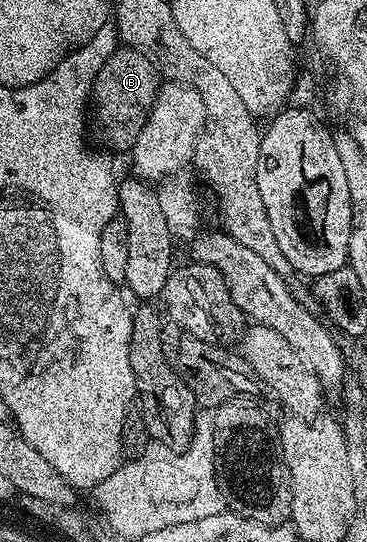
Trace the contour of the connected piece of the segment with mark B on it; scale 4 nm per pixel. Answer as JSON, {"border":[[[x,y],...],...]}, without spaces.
{"border":[[[116,48],[112,56],[100,68],[100,72],[94,81],[92,91],[92,114],[98,117],[98,134],[114,150],[133,151],[134,141],[140,136],[140,132],[146,123],[146,115],[150,113],[160,93],[160,75],[158,67],[153,60],[140,53],[139,50],[129,48]]]}

